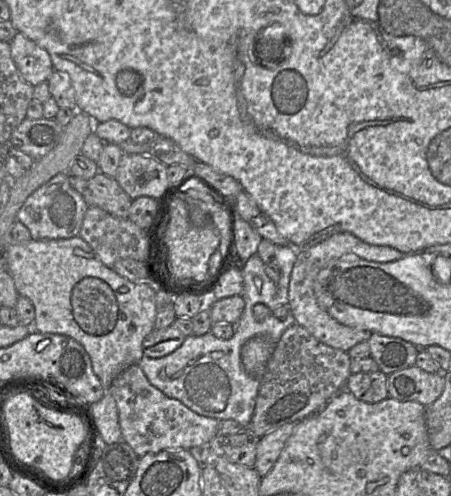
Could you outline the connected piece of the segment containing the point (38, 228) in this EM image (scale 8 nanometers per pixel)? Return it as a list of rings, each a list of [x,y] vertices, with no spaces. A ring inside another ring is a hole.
[[[61,172],[25,200],[17,213],[17,220],[29,229],[32,239],[66,239],[79,235],[87,208],[83,196],[71,186],[69,172]]]

